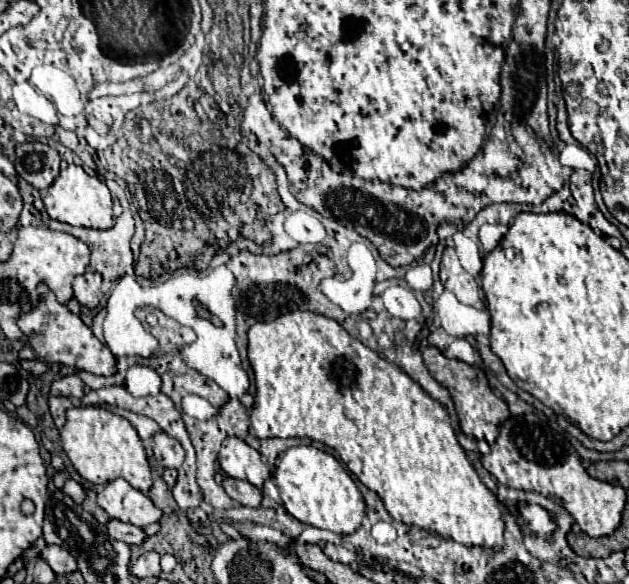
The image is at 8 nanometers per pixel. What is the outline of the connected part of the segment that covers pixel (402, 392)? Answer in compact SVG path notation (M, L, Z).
M289 312L279 316L273 322L259 322L255 326L251 326L249 330L249 362L253 366L255 372L255 406L251 412L251 434L257 438L311 438L317 442L323 442L331 448L335 448L335 452L339 454L339 458L347 464L347 468L373 492L379 494L379 498L385 504L385 510L391 514L391 518L395 522L403 522L403 524L415 524L427 532L439 534L441 538L449 538L455 540L463 546L481 546L481 548L491 548L491 550L503 550L503 532L505 532L505 522L503 522L503 510L501 510L501 502L499 498L481 482L477 470L473 468L473 464L469 462L465 450L459 446L457 438L455 438L455 430L451 426L451 418L447 408L443 408L443 404L439 404L439 400L431 398L419 382L415 382L413 378L409 378L401 368L397 368L395 364L383 360L377 352L373 352L371 348L363 346L361 342L357 344L357 352L353 348L353 338L331 318L325 318L321 314L313 314L313 312Z

